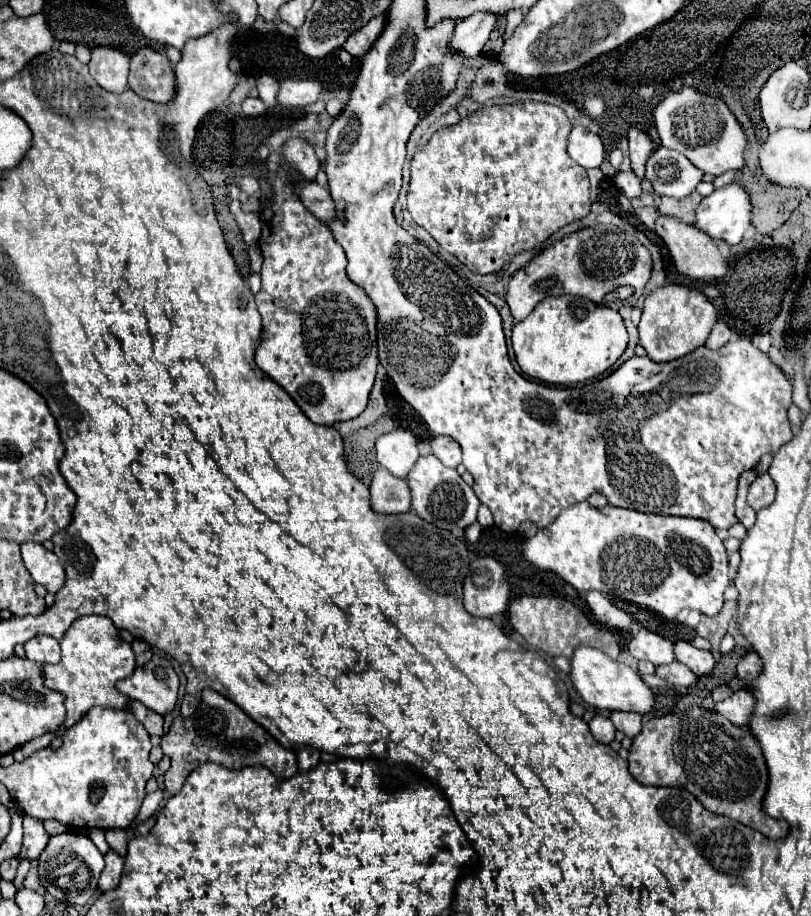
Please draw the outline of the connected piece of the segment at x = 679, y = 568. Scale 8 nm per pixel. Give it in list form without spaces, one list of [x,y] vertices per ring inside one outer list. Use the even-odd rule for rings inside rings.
[[[581,501],[563,509],[553,523],[539,529],[533,537],[523,539],[521,553],[537,569],[565,579],[580,595],[590,590],[609,593],[659,611],[667,619],[675,619],[681,609],[695,609],[707,617],[715,617],[725,603],[723,593],[729,587],[729,561],[723,541],[715,535],[711,523],[693,517],[647,515],[613,505],[595,509],[587,501]],[[585,581],[589,581],[587,589]]]

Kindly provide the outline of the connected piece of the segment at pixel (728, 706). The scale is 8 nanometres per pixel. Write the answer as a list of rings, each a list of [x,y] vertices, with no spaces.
[[[743,687],[743,689],[735,691],[731,697],[727,697],[725,701],[715,703],[715,711],[721,713],[723,717],[727,717],[737,727],[749,725],[753,707],[755,707],[755,697],[749,687]]]

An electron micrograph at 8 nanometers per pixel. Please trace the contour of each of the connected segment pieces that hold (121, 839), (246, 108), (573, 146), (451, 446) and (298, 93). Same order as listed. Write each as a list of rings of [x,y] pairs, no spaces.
[[[123,829],[123,831],[105,831],[105,837],[107,837],[109,847],[111,847],[115,853],[119,853],[121,857],[125,857],[125,853],[127,853],[127,841],[129,841],[127,831],[125,831],[125,829]]]
[[[247,97],[243,102],[243,113],[247,117],[263,116],[266,112],[265,105],[259,98]]]
[[[577,125],[569,133],[569,143],[567,143],[567,153],[585,169],[591,167],[601,167],[605,159],[605,147],[599,135],[591,133],[589,129]]]
[[[433,437],[431,449],[433,449],[433,455],[447,467],[457,467],[461,463],[461,449],[457,441],[449,437]]]
[[[281,79],[277,103],[283,107],[305,107],[319,99],[321,85],[315,79]]]

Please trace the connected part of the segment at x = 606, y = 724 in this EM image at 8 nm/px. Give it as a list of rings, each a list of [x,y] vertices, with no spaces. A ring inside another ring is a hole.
[[[595,715],[591,721],[589,721],[589,729],[593,733],[593,737],[599,741],[599,743],[611,743],[615,739],[615,727],[611,723],[609,717],[603,717],[603,715]]]

